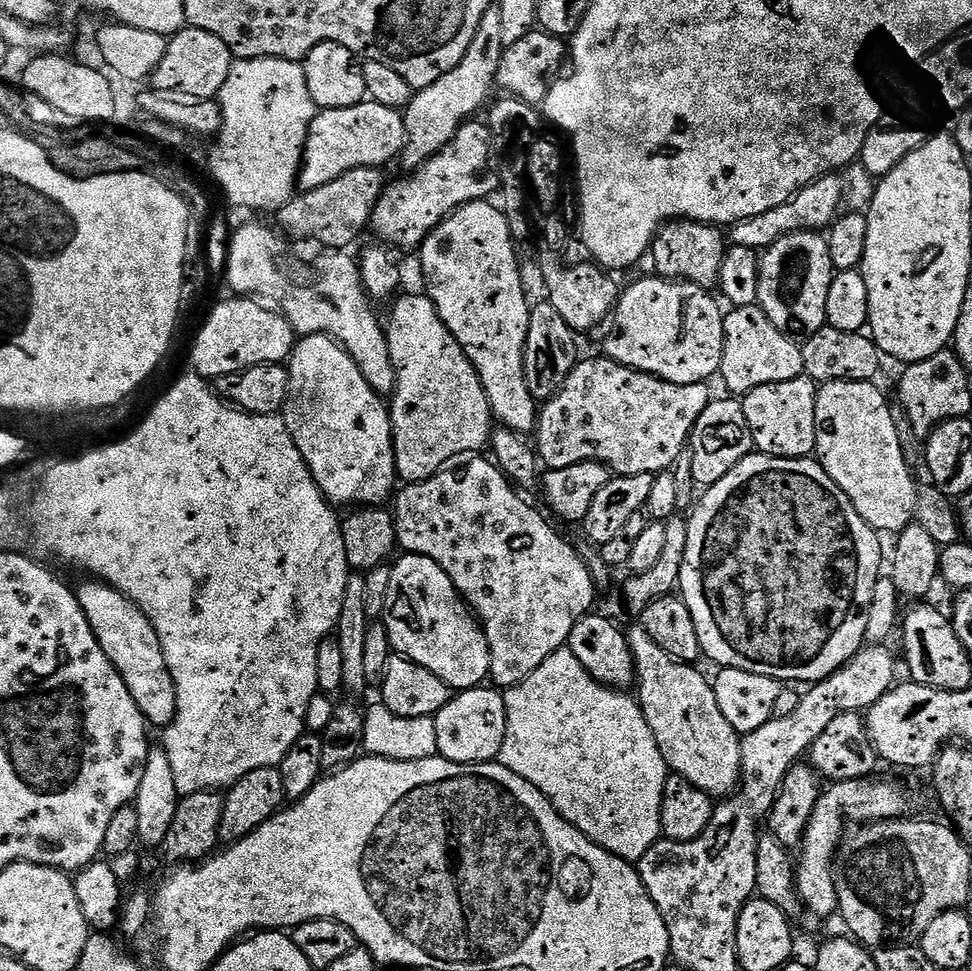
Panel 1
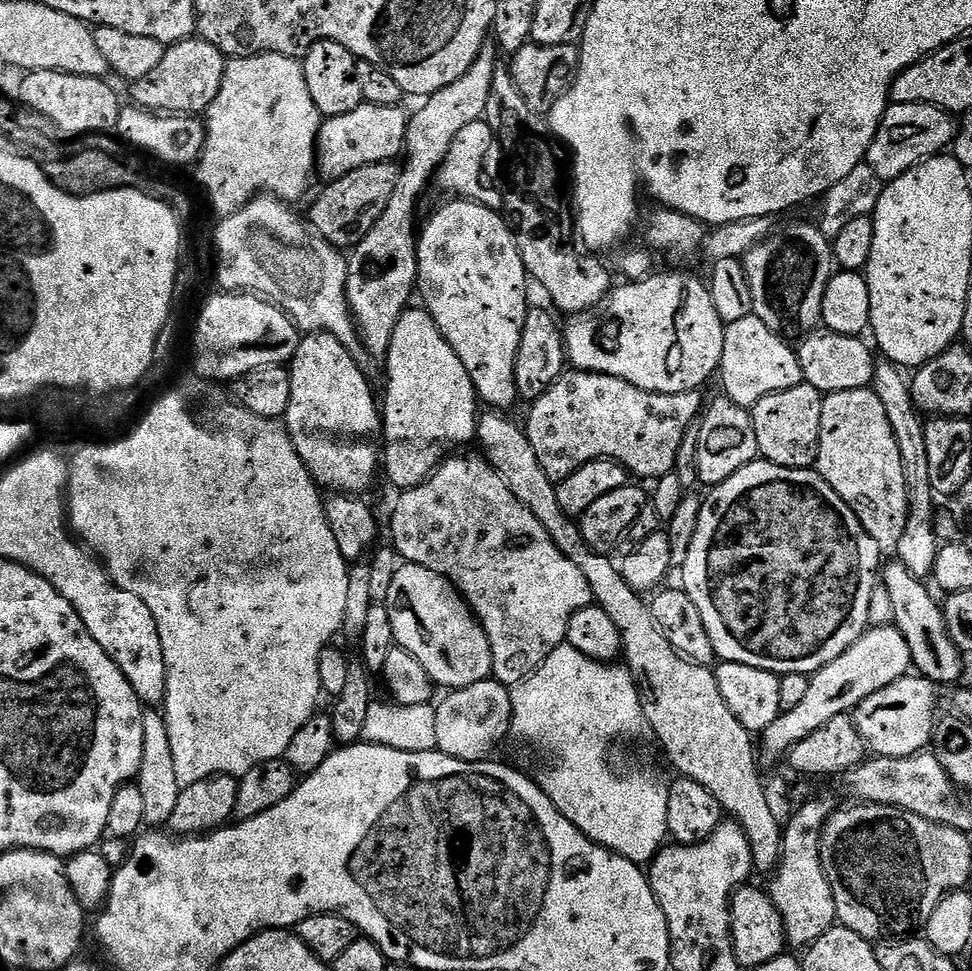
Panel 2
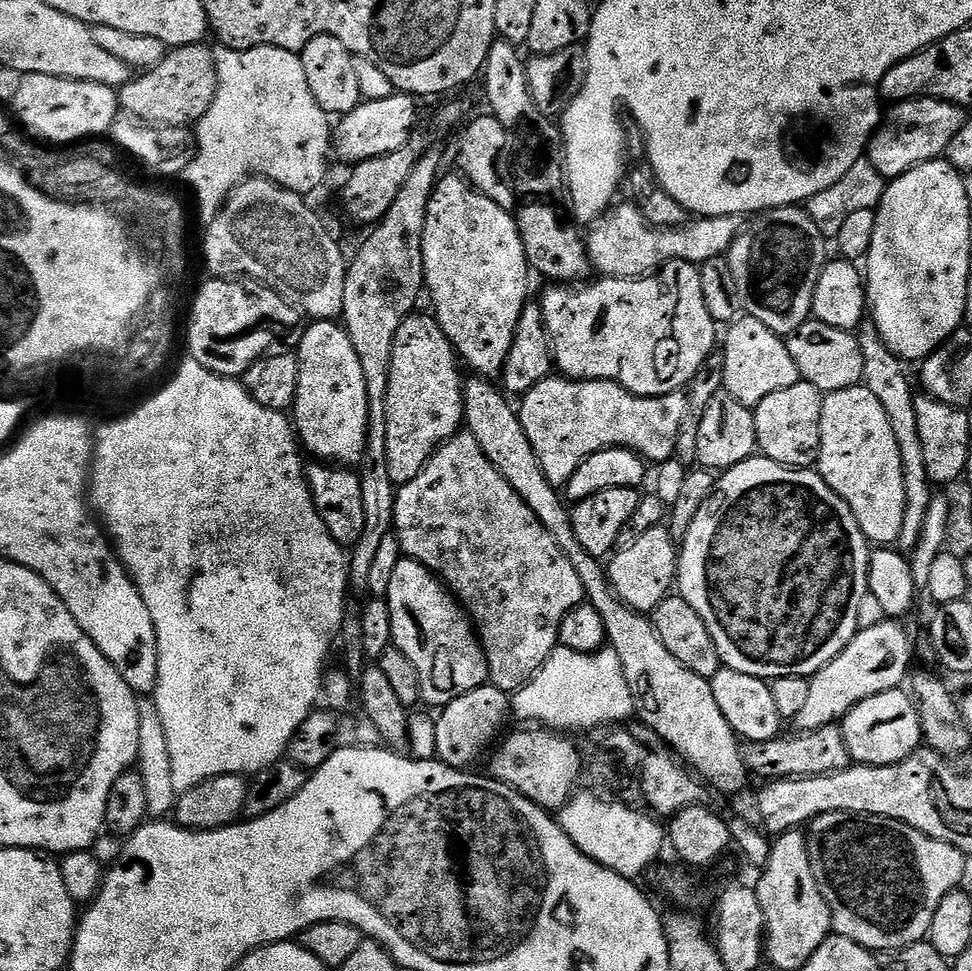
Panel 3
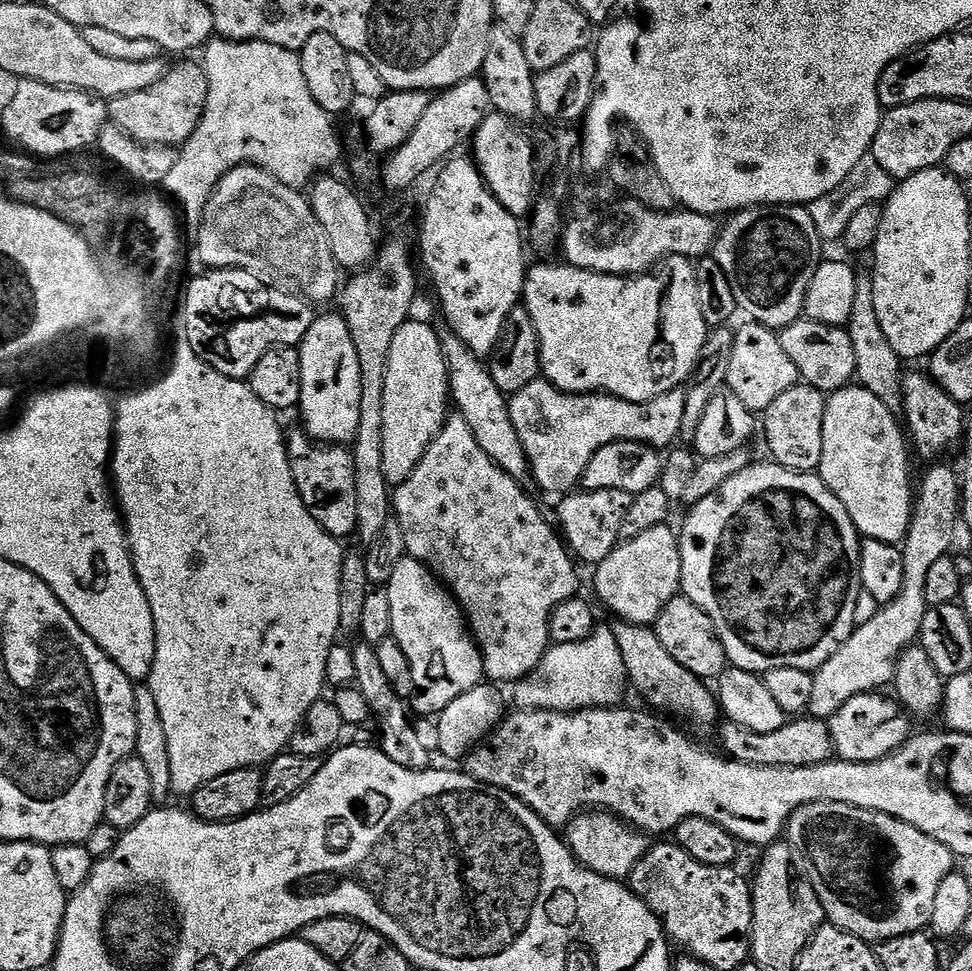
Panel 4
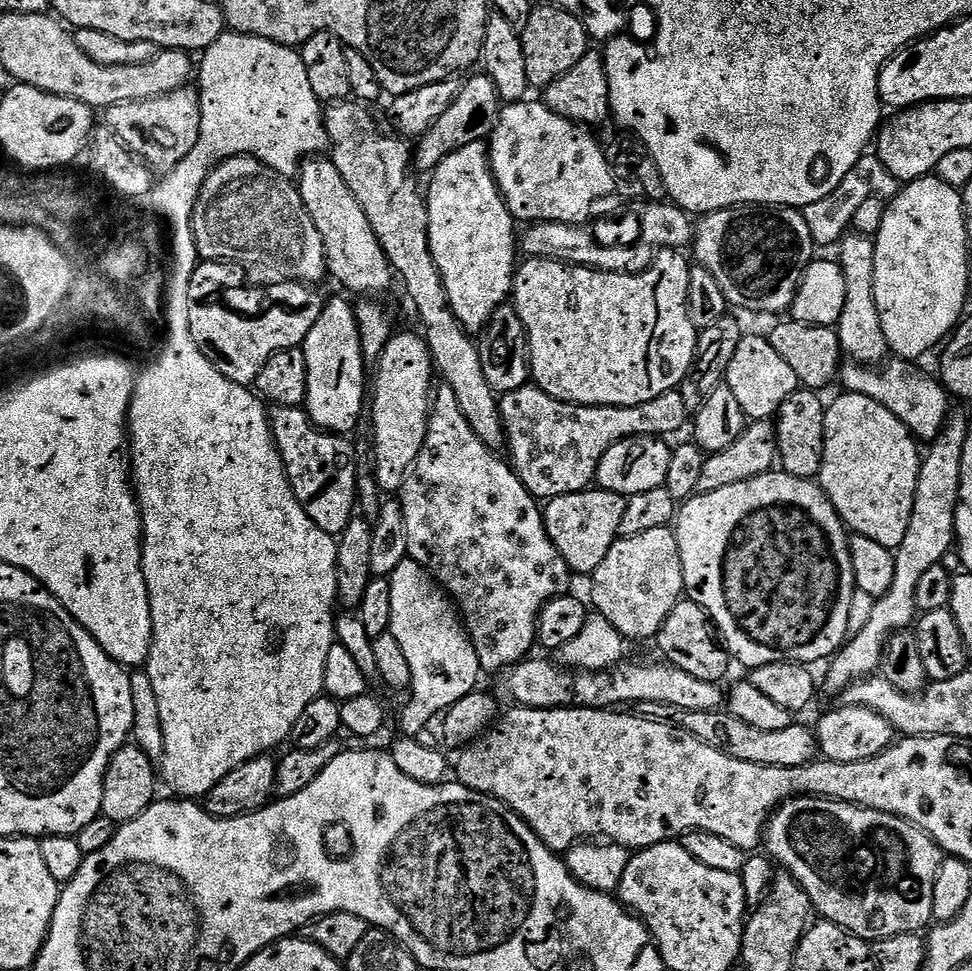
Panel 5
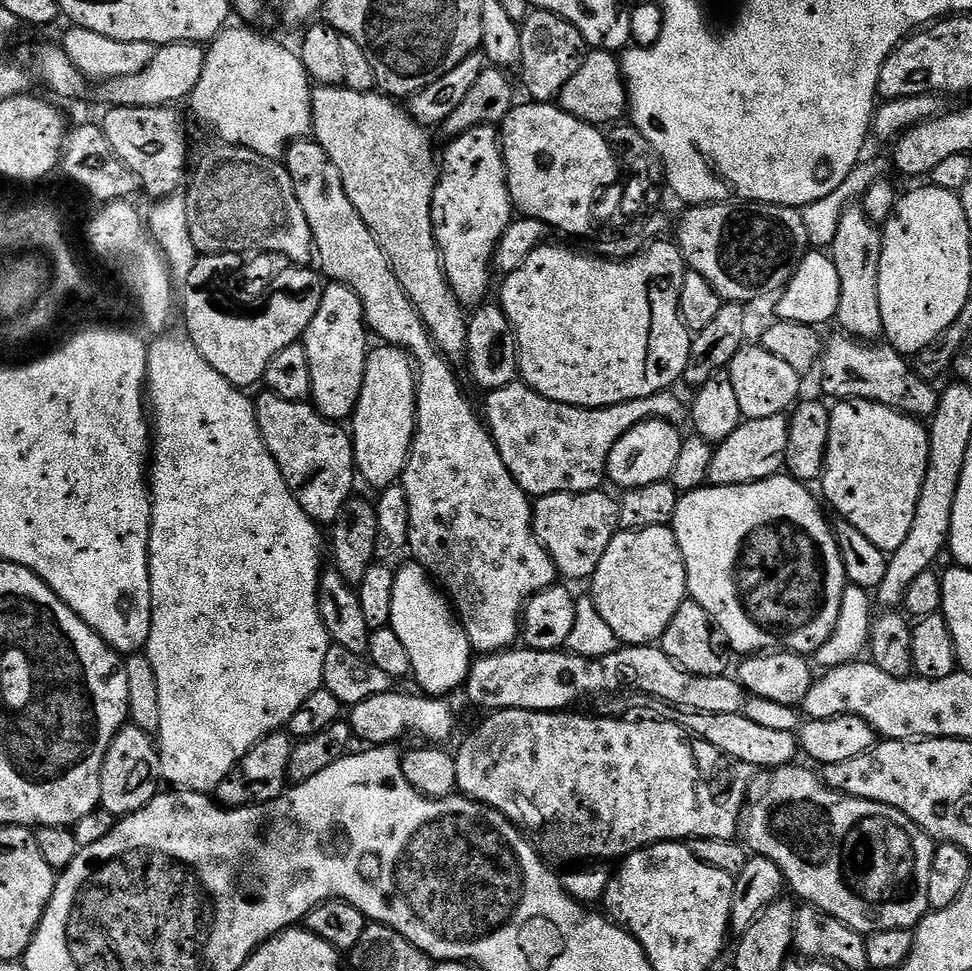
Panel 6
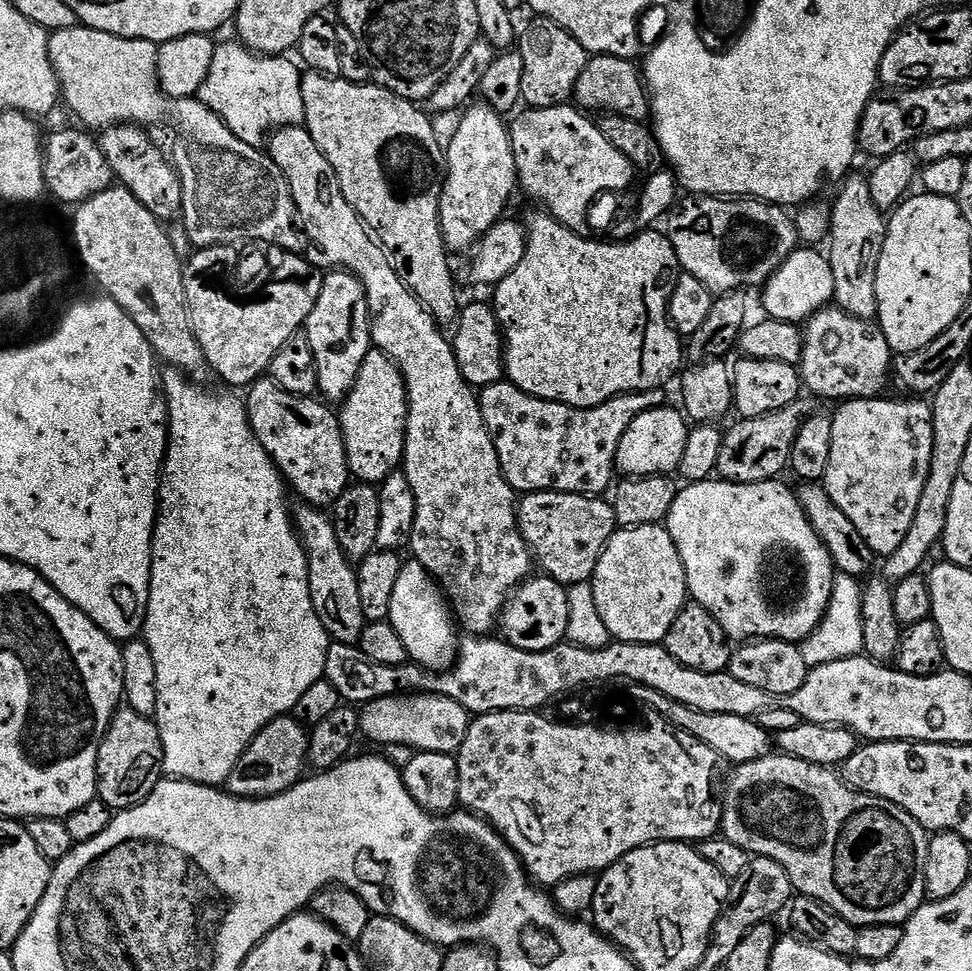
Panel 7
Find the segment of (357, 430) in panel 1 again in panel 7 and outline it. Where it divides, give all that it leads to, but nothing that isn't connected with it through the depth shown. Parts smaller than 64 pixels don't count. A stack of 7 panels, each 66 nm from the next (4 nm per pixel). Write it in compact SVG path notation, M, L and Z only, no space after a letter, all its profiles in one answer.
M343 270L329 271L324 276L322 294L318 294L318 302L310 314L306 331L314 350L314 362L318 366L319 395L328 402L342 402L354 386L366 354L374 348L368 303L360 279Z

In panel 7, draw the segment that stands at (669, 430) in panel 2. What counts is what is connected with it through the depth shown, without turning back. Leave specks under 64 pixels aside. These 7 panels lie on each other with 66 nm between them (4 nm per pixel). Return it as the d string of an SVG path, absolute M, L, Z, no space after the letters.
M507 379L478 392L482 418L490 430L502 474L516 493L569 492L597 498L613 487L622 434L630 430L630 422L638 414L665 407L664 394L664 388L627 392L593 408L575 408L526 394Z

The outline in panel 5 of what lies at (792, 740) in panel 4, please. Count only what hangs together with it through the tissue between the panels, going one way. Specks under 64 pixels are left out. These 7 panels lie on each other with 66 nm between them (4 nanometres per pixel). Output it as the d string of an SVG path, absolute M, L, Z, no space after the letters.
M727 710L680 712L678 723L681 728L694 734L694 738L706 742L706 746L714 746L714 750L722 750L730 754L730 758L738 758L742 762L793 768L806 766L818 756L816 733L809 725L807 728L804 724L788 722L783 726L761 726L759 723L738 718Z

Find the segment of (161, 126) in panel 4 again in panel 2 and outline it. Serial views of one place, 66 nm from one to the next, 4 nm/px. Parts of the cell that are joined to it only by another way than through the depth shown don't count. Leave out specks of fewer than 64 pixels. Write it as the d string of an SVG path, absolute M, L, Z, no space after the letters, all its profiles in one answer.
M189 38L169 44L162 54L162 62L146 78L131 85L131 103L155 114L204 114L218 98L222 86L226 58L208 40Z

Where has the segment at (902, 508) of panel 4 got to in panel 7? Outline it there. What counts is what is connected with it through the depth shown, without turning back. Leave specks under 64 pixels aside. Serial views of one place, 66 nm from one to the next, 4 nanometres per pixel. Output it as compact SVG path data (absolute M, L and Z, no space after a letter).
M924 398L884 399L846 400L837 407L840 408L837 412L831 413L830 462L822 481L834 506L854 522L854 530L866 538L866 546L880 558L894 554L906 539L906 530L910 530L910 522L914 522L918 498L922 498L922 486L926 486L926 474L930 474L930 458L934 454L931 403Z

